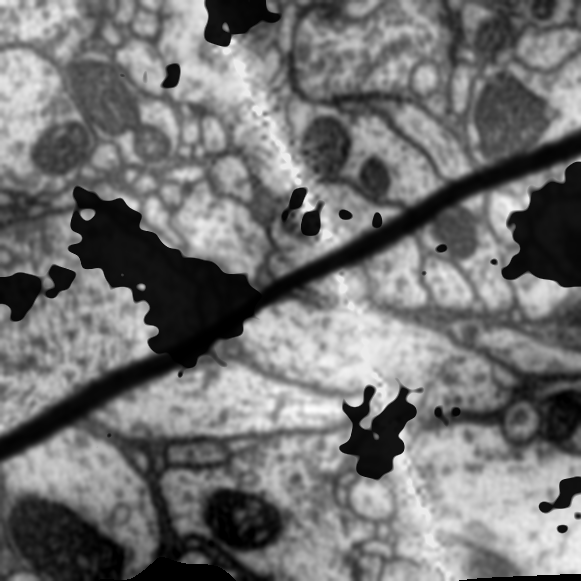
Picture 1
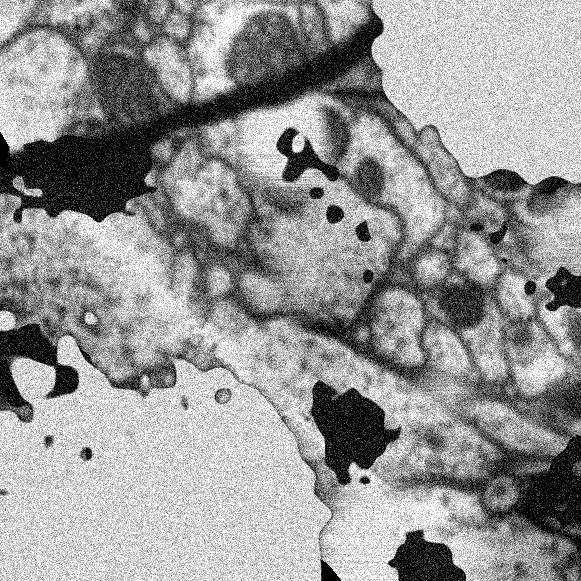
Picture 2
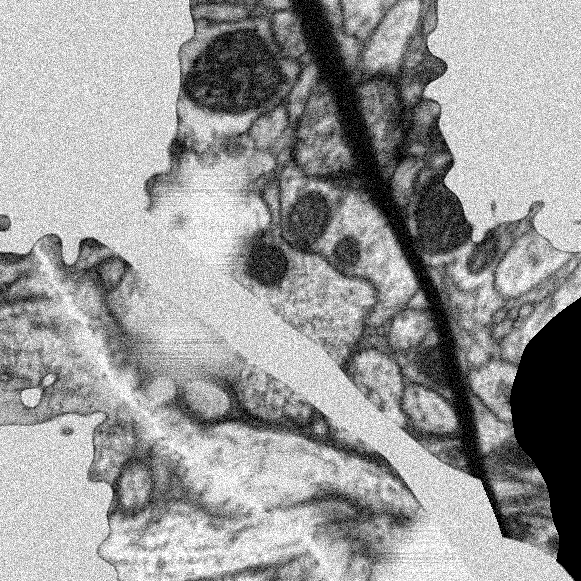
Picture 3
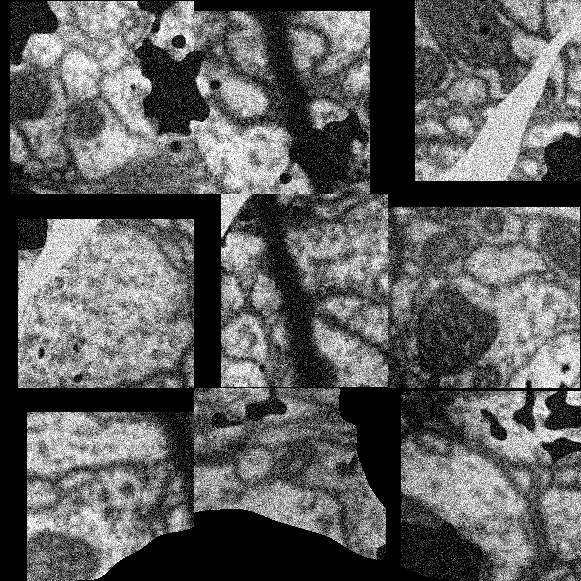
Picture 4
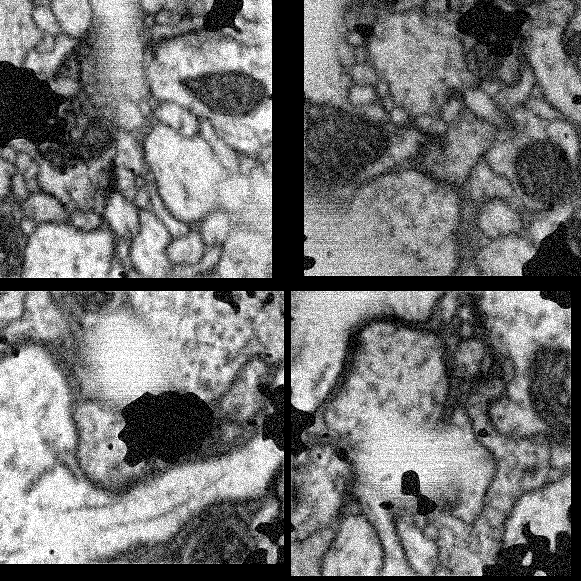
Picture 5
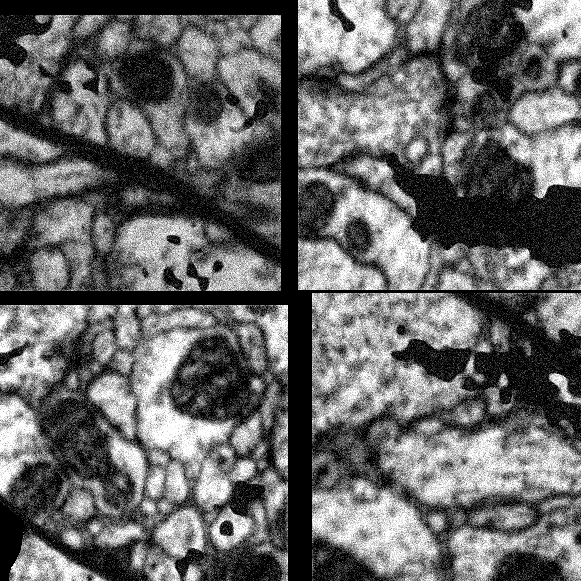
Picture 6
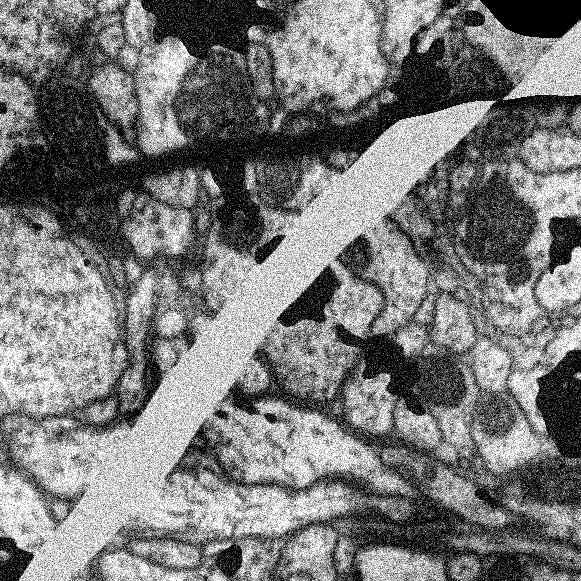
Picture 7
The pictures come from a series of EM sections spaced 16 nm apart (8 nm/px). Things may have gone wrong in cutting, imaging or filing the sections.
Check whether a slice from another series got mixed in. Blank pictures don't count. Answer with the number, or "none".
5

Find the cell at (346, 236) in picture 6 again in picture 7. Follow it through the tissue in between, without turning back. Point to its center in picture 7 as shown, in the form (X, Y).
(287, 173)

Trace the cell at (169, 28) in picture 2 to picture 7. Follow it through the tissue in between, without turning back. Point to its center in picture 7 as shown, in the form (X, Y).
(127, 59)

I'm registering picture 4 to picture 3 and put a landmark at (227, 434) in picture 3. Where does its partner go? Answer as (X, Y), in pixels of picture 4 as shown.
(262, 135)

